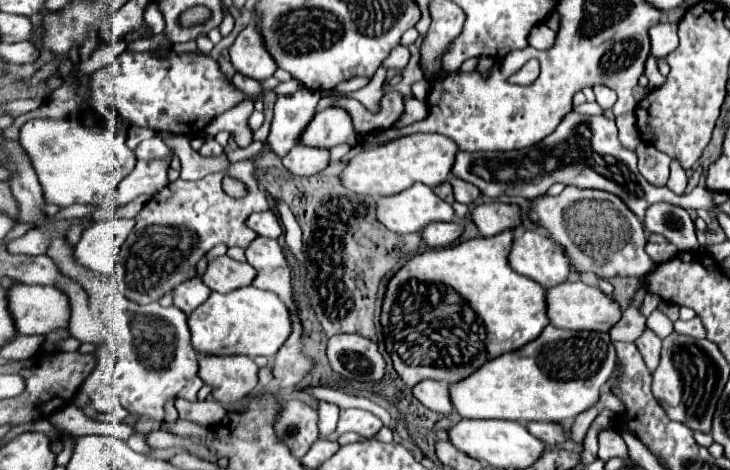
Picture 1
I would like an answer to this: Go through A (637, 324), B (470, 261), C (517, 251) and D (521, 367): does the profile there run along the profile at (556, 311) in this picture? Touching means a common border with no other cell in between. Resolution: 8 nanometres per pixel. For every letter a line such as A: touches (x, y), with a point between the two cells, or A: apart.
A: touches (615, 323)
B: touches (546, 306)
C: touches (559, 283)
D: touches (577, 330)

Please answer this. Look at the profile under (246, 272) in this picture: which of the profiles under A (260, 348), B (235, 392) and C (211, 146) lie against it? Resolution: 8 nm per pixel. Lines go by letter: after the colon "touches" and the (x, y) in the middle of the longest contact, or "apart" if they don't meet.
A: touches (232, 290)
B: apart
C: apart

